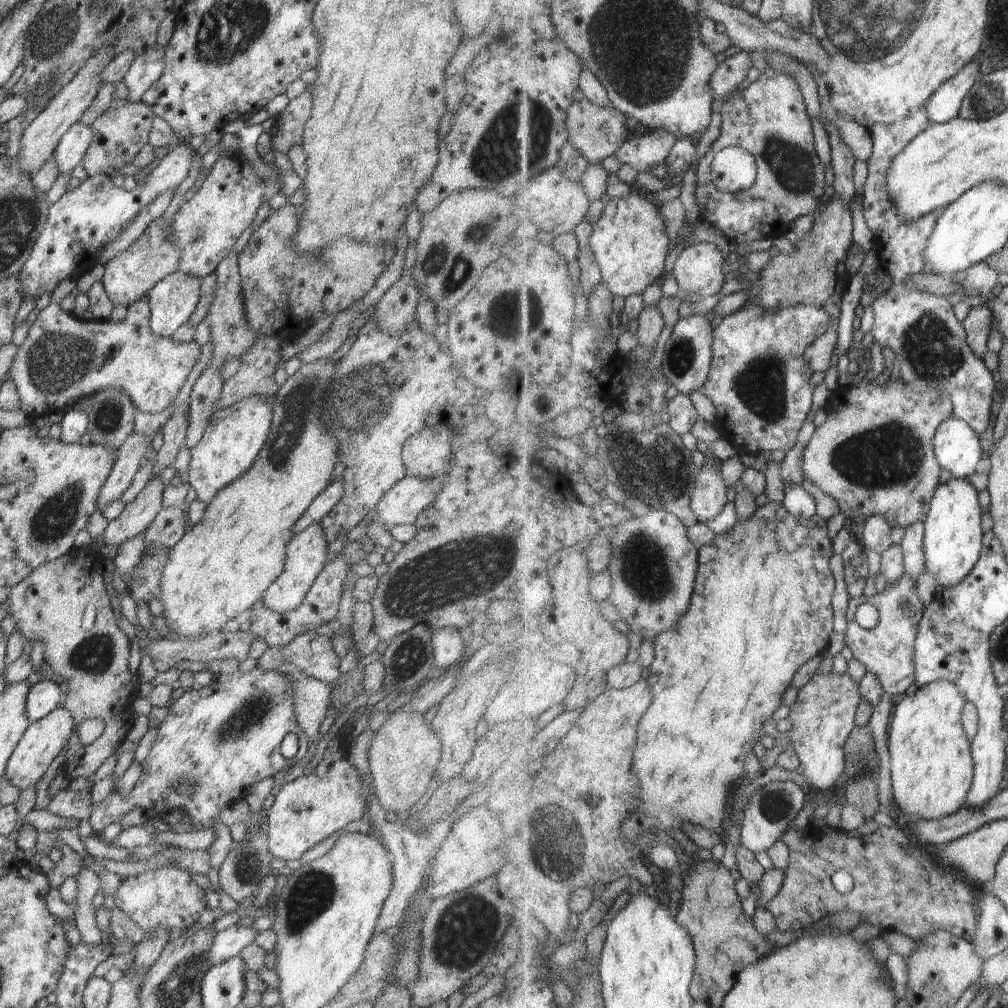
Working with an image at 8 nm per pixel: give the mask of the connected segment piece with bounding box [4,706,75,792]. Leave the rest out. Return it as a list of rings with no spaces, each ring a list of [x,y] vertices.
[[[63,706],[54,709],[48,716],[30,723],[20,742],[16,744],[12,756],[6,762],[6,772],[4,772],[6,780],[22,792],[36,786],[50,768],[50,764],[60,754],[64,744],[73,738],[75,738],[73,718]]]

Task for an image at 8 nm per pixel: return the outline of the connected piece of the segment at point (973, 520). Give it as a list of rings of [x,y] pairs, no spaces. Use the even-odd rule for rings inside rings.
[[[953,476],[938,488],[928,519],[926,519],[925,548],[928,572],[935,577],[939,588],[954,588],[964,582],[983,553],[985,532],[982,530],[980,491],[968,478]]]

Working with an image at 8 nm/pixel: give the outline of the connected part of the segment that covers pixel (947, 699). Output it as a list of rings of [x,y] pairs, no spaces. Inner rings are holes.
[[[938,680],[930,686],[919,688],[914,695],[906,697],[896,706],[888,726],[891,774],[894,798],[906,815],[938,820],[952,816],[967,806],[976,766],[973,742],[968,738],[964,726],[964,706],[968,702],[970,700],[958,684],[950,680]]]

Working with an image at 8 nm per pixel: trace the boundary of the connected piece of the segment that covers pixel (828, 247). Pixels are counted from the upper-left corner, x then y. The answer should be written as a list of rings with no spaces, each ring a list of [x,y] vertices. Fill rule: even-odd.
[[[825,112],[824,120],[826,120],[825,125],[831,136],[833,152],[832,165],[833,170],[835,171],[833,184],[835,187],[835,194],[830,198],[828,204],[821,209],[821,216],[813,224],[810,234],[796,243],[796,252],[791,255],[781,252],[778,256],[774,256],[770,259],[766,268],[761,272],[761,282],[756,283],[750,289],[751,292],[749,292],[750,298],[748,301],[754,302],[754,304],[758,304],[758,306],[769,308],[772,312],[780,312],[780,310],[784,310],[784,308],[792,308],[792,306],[798,306],[798,304],[810,304],[815,305],[816,307],[824,306],[824,309],[830,308],[830,310],[834,310],[834,328],[830,328],[818,342],[814,342],[813,346],[806,351],[806,360],[810,362],[812,370],[816,372],[822,370],[822,372],[825,373],[826,370],[830,370],[832,367],[832,354],[834,354],[836,344],[838,344],[838,341],[840,340],[840,316],[842,316],[843,311],[842,301],[844,300],[846,289],[850,284],[850,279],[853,277],[847,266],[849,263],[849,248],[852,248],[852,246],[855,245],[852,202],[854,202],[854,196],[856,196],[858,188],[856,188],[855,182],[856,158],[854,157],[850,146],[842,140],[838,126],[826,117]]]

